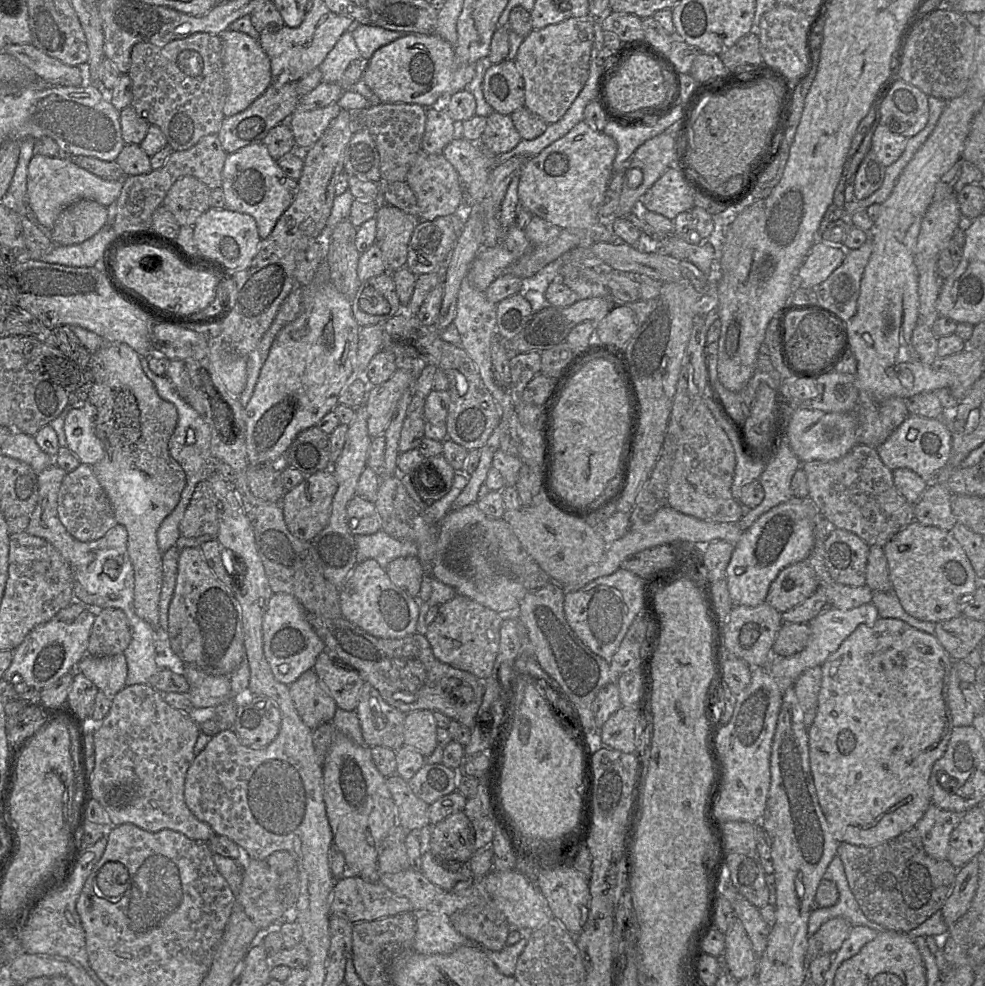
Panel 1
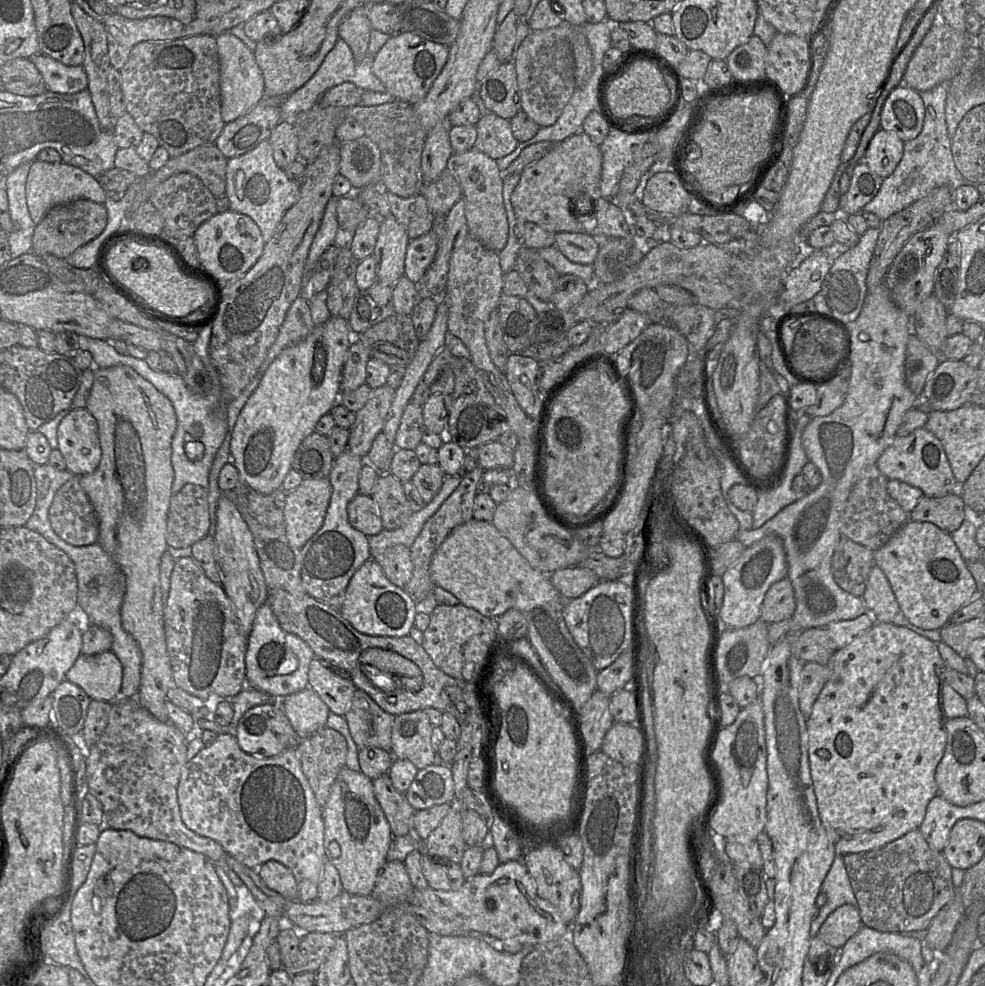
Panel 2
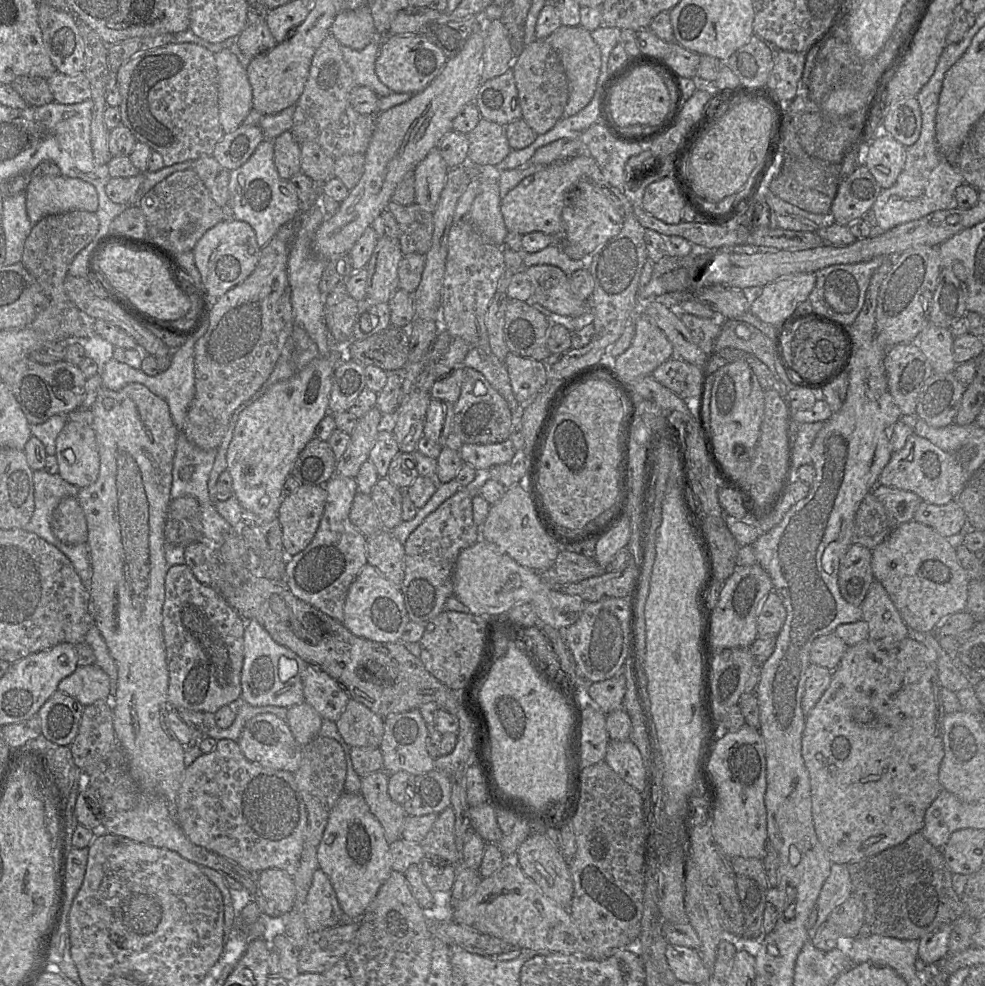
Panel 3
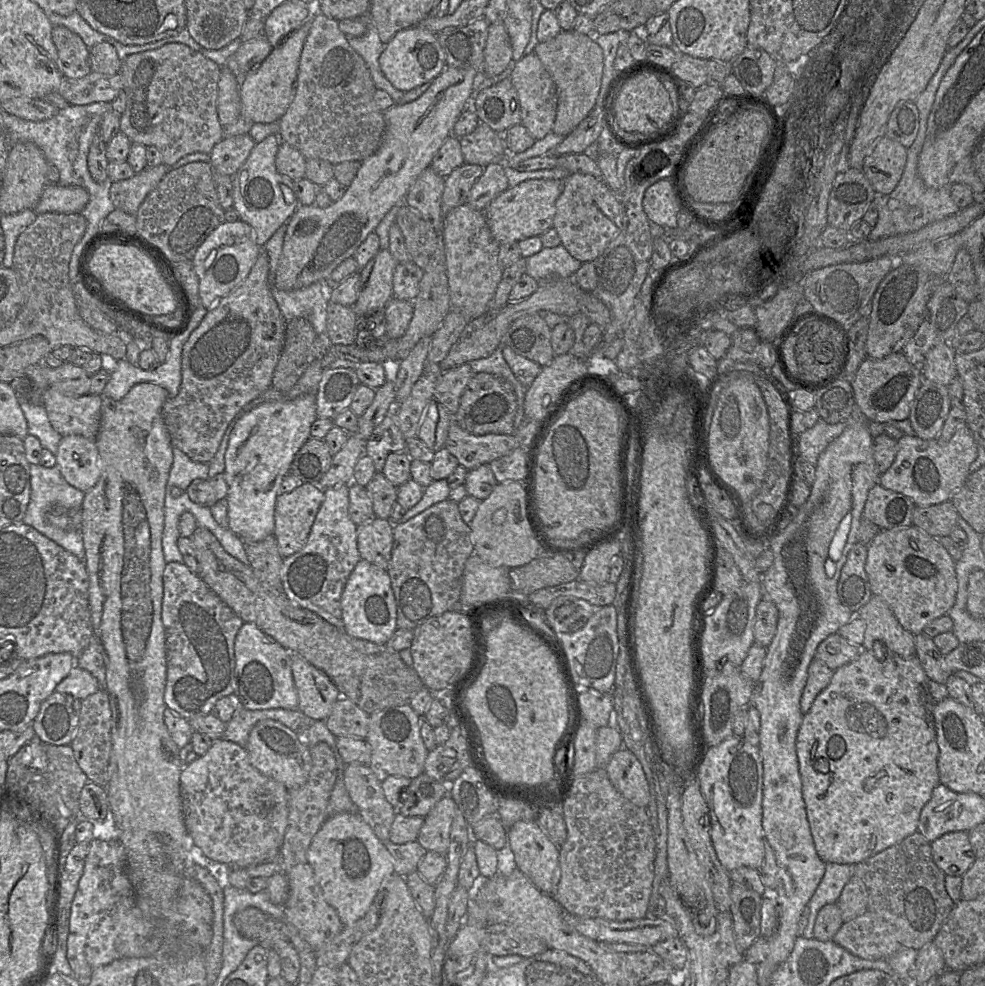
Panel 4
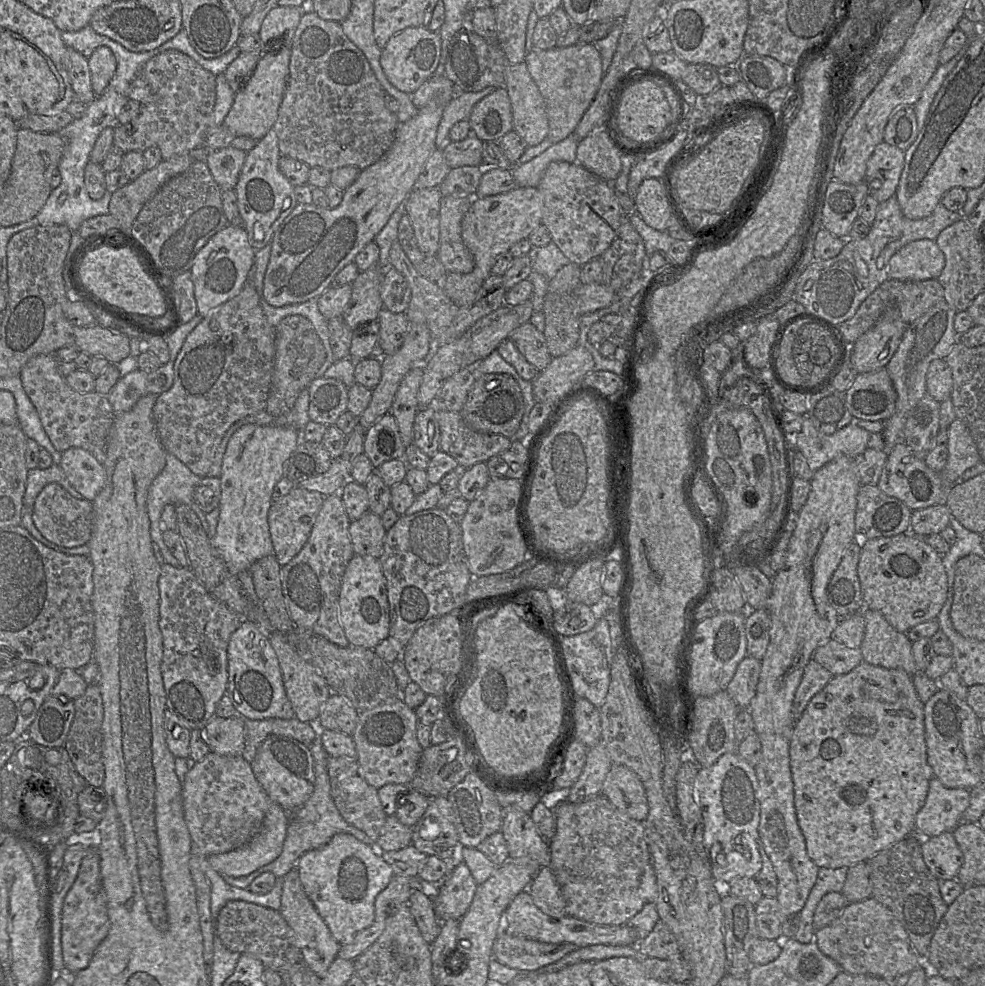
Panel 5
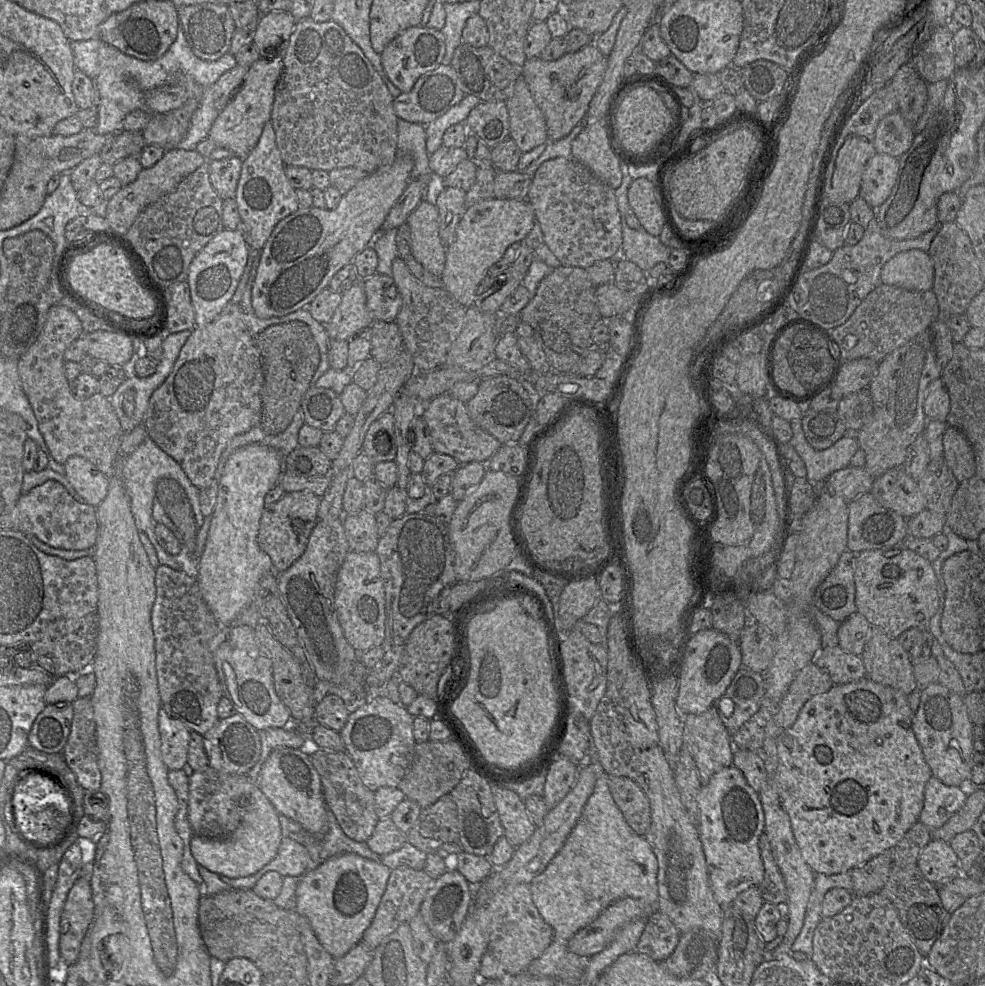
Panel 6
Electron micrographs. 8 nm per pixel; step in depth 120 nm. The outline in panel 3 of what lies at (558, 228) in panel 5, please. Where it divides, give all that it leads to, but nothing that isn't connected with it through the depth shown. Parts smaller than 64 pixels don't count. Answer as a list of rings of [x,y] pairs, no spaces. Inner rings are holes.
[[[579,181],[572,194],[565,196],[562,210],[563,235],[572,244],[578,244],[589,255],[617,236],[623,227],[623,217],[608,198],[587,182]]]

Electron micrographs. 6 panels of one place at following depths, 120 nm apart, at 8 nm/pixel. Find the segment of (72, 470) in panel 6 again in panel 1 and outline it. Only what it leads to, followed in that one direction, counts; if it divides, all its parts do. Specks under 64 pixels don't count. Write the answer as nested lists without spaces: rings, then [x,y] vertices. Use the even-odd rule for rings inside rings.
[[[88,403],[72,409],[65,421],[64,432],[66,447],[68,447],[79,459],[80,463],[95,465],[103,458],[103,445],[95,433],[95,409]]]

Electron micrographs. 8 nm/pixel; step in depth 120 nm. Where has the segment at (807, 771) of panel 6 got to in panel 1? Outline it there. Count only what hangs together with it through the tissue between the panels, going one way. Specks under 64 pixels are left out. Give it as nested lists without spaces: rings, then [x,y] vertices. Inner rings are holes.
[[[878,618],[873,624],[860,624],[822,664],[818,709],[808,728],[809,759],[818,802],[829,829],[838,842],[857,846],[877,846],[915,828],[932,803],[929,783],[932,767],[946,751],[954,728],[948,705],[949,678],[953,661],[934,635],[919,631],[900,619]]]

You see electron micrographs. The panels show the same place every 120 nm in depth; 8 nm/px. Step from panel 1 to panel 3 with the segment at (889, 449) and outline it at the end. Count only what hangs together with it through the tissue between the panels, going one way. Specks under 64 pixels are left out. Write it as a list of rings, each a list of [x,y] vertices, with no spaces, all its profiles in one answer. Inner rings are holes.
[[[914,433],[907,438],[904,447],[900,451],[892,454],[890,461],[879,476],[879,484],[913,492],[917,494],[922,501],[934,505],[945,505],[956,500],[968,480],[969,478],[962,465],[957,460],[957,455],[942,450],[928,439]]]

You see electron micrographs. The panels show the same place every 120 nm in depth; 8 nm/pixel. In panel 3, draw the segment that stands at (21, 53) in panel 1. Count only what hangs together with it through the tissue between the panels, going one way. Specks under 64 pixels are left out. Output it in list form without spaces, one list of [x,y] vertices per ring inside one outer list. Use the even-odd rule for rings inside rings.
[[[56,71],[46,81],[54,101],[60,104],[77,104],[91,99],[90,83],[84,72],[69,76]]]

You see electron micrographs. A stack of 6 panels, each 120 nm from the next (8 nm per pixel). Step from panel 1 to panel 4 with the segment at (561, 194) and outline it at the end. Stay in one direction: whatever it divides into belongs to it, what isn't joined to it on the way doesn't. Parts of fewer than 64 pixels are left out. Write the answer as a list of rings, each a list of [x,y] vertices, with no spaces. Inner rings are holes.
[[[531,179],[502,192],[484,210],[493,238],[501,245],[542,235],[553,227],[556,201],[563,188],[564,180]]]

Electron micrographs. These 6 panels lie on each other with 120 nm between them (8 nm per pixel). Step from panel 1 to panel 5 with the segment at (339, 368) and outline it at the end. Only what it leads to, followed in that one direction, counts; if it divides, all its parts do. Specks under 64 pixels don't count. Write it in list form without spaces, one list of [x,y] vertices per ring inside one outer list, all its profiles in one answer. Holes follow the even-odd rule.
[[[245,424],[231,436],[220,475],[220,515],[211,544],[224,560],[228,570],[238,576],[257,560],[274,555],[268,512],[275,485],[284,476],[284,466],[298,443],[302,432],[292,427]]]

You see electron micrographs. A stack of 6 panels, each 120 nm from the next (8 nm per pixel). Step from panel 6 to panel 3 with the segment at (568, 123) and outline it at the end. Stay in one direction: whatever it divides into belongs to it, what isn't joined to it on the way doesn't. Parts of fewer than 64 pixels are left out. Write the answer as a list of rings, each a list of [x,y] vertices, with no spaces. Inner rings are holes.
[[[561,25],[557,28],[552,34],[550,34],[545,39],[537,39],[537,40],[546,40],[550,45],[557,51],[559,54],[561,63],[564,67],[567,80],[568,80],[568,90],[569,90],[569,97],[567,104],[564,108],[563,114],[561,118],[568,118],[579,111],[584,109],[592,100],[596,87],[597,87],[597,80],[600,74],[601,68],[601,52],[598,44],[595,42],[593,37],[591,36],[591,32],[586,30],[584,27],[577,25],[577,26],[564,26]]]

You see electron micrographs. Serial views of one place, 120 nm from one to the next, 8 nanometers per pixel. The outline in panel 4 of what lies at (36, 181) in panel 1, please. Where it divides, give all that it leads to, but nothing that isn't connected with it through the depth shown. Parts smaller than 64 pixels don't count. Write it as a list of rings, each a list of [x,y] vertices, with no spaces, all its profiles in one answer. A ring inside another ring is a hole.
[[[49,183],[33,210],[37,215],[45,212],[81,213],[88,201],[89,193],[83,187]]]

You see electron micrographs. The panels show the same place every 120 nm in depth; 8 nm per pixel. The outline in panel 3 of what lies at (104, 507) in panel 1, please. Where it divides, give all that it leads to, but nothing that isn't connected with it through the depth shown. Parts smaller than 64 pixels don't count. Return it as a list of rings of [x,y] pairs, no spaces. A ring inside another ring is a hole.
[[[67,497],[60,501],[52,513],[51,529],[65,544],[77,545],[87,542],[86,517],[77,497]]]

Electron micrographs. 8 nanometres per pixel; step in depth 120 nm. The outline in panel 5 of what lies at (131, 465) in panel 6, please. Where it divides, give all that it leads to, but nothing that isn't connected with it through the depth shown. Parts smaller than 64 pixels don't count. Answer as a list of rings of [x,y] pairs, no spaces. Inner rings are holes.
[[[167,452],[165,467],[153,480],[148,491],[147,513],[150,520],[150,533],[151,533],[152,541],[158,545],[165,563],[170,564],[174,567],[179,567],[180,563],[172,555],[169,548],[164,543],[162,534],[163,531],[166,529],[164,529],[164,527],[162,526],[161,513],[164,506],[168,504],[174,505],[175,502],[182,502],[187,506],[189,506],[195,512],[195,514],[198,516],[198,518],[201,521],[203,529],[208,534],[209,525],[205,515],[206,513],[204,513],[200,509],[200,507],[194,500],[195,487],[201,485],[201,480],[202,477],[199,477],[196,474],[194,474],[181,460],[179,460],[173,454]]]

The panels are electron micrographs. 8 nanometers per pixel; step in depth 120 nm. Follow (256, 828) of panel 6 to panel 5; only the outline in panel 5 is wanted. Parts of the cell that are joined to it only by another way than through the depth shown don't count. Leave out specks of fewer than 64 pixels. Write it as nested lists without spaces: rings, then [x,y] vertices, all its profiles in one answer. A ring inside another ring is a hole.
[[[271,801],[260,831],[247,845],[226,853],[209,855],[206,859],[209,865],[222,876],[246,876],[278,858],[283,849],[288,822],[288,811]]]

